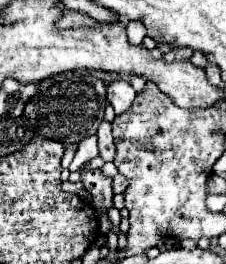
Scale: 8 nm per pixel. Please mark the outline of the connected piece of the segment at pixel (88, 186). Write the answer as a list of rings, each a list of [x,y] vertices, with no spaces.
[[[86,163],[82,169],[81,181],[88,193],[92,195],[92,207],[98,207],[100,211],[108,211],[112,205],[112,177],[102,175],[102,171],[90,171],[86,169]]]

